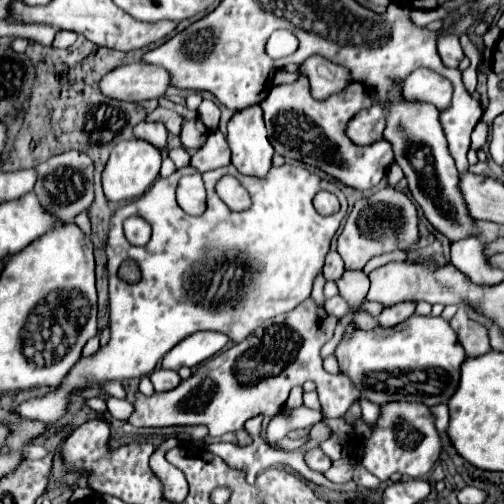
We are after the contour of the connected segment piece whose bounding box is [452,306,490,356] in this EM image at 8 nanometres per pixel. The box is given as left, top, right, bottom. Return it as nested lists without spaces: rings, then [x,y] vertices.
[[[462,306],[458,308],[458,312],[452,318],[452,330],[458,336],[458,342],[464,346],[466,356],[482,356],[484,352],[490,350],[490,340],[488,340],[486,328],[478,322],[470,320]]]

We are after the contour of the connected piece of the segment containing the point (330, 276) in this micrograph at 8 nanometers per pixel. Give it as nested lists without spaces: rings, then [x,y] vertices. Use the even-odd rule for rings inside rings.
[[[334,248],[326,256],[326,264],[324,264],[322,274],[324,274],[326,280],[332,280],[332,282],[336,282],[338,278],[342,278],[342,274],[344,274],[344,262],[342,262],[340,254]]]

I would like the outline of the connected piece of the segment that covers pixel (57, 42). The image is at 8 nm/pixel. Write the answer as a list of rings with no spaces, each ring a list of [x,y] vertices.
[[[58,32],[56,34],[56,38],[54,38],[54,42],[52,42],[52,46],[54,48],[68,48],[68,46],[72,46],[74,42],[76,42],[77,34],[75,32]]]

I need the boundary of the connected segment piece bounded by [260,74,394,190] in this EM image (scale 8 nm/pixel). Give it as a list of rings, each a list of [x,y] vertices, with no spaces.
[[[300,74],[300,78],[292,84],[274,86],[260,106],[264,110],[270,144],[280,156],[302,160],[310,166],[322,168],[326,174],[338,178],[346,186],[368,190],[382,180],[386,166],[392,164],[392,148],[386,140],[372,146],[356,146],[344,136],[344,124],[370,104],[372,98],[370,94],[366,96],[366,86],[360,82],[350,82],[342,92],[332,94],[326,100],[316,100],[310,94],[308,78]]]

